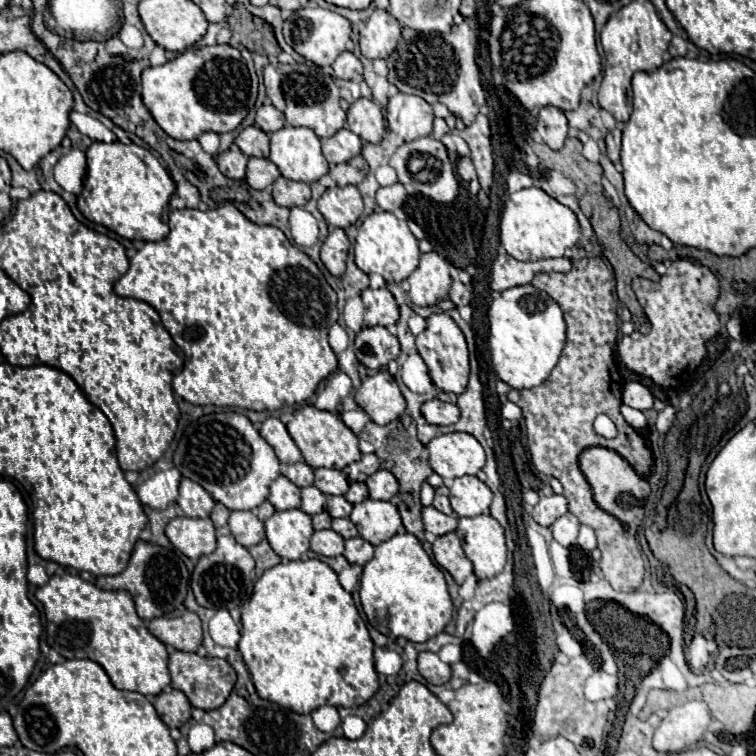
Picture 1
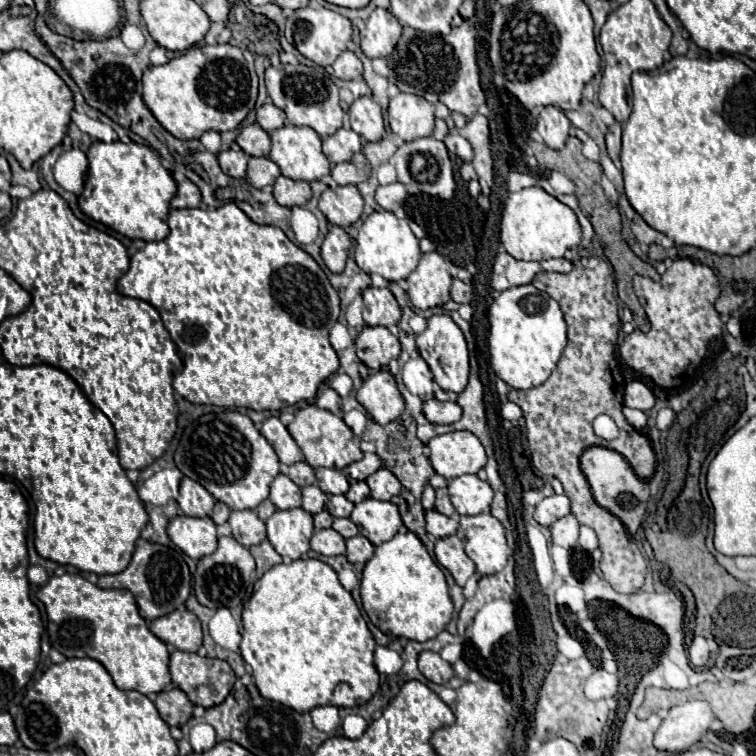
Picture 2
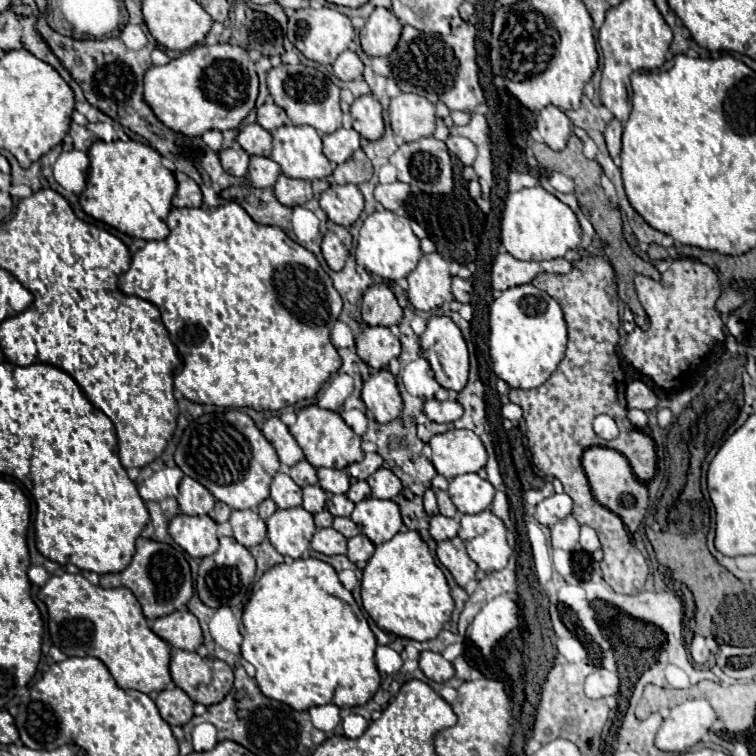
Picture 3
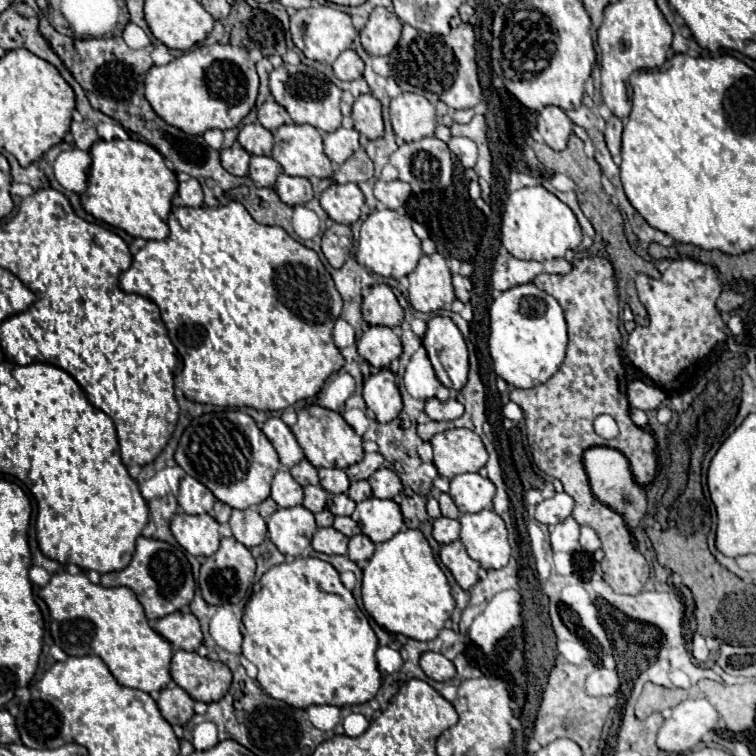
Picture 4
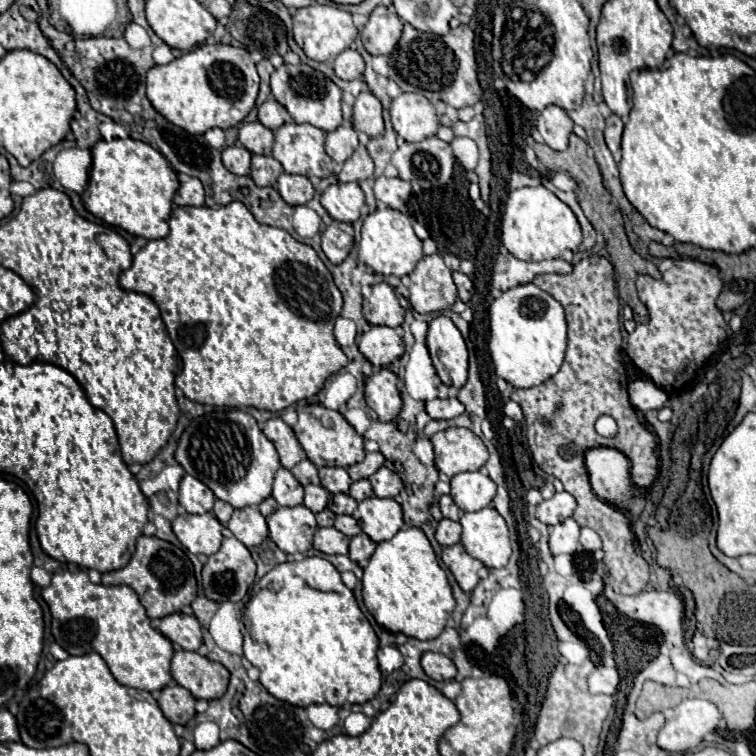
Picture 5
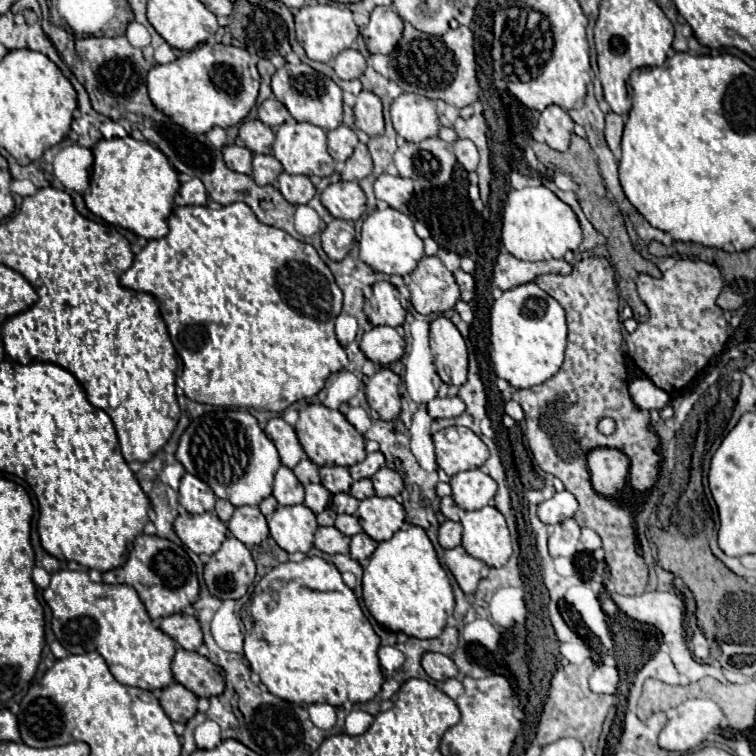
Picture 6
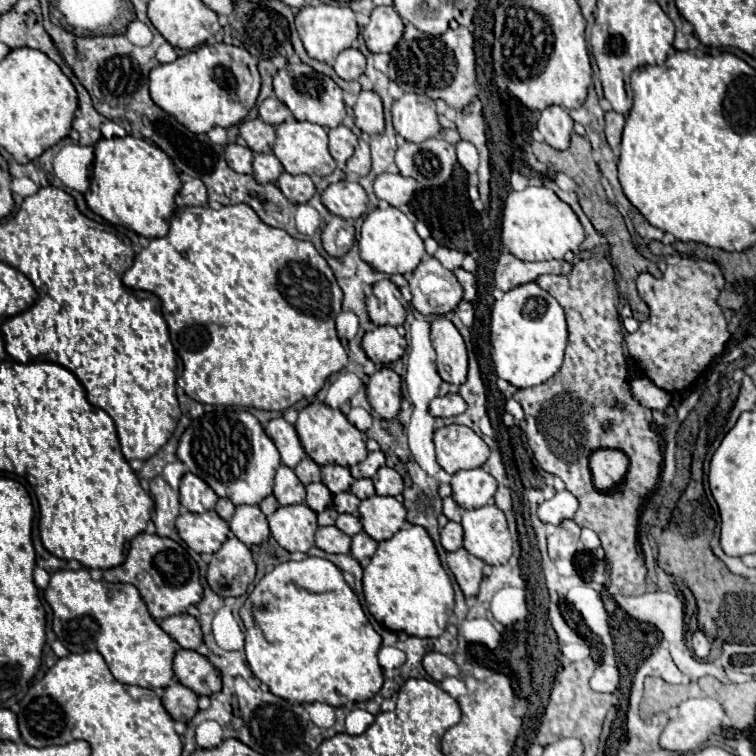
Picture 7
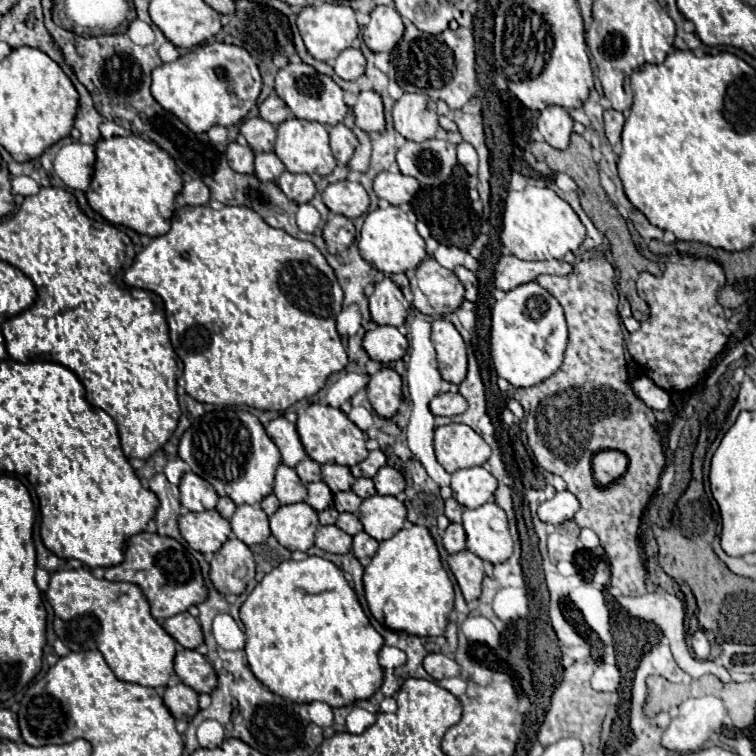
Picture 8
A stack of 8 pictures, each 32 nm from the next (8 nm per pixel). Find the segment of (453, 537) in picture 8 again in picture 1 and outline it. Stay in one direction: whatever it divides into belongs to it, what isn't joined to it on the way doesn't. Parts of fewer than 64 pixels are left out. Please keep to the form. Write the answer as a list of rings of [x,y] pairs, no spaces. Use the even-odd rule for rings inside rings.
[[[424,506],[422,508],[422,522],[424,522],[424,530],[432,532],[434,536],[442,536],[442,534],[456,530],[458,518],[442,514],[434,506]]]

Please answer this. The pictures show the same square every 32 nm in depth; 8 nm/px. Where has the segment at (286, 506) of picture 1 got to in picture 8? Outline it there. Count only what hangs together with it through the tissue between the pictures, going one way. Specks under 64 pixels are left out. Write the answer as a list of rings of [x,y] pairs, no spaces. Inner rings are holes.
[[[286,464],[278,466],[274,496],[280,500],[280,504],[296,504],[296,502],[306,500],[306,488],[302,486],[294,468],[290,468]]]

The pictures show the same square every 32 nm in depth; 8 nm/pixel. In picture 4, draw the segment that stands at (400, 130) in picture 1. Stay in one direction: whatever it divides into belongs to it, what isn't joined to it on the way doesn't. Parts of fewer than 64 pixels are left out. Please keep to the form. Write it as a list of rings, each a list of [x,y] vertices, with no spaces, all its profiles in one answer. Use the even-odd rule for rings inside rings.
[[[400,94],[390,102],[390,122],[404,142],[434,136],[436,110],[420,94]]]

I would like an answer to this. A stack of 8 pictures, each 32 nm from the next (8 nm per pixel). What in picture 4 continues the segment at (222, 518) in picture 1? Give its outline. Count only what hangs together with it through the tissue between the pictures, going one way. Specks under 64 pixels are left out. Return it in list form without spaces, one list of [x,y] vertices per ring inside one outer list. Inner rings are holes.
[[[216,502],[210,514],[214,516],[214,520],[216,520],[216,522],[224,524],[224,522],[228,522],[228,518],[230,518],[230,512],[232,512],[232,508],[230,508],[228,504],[224,504],[224,502]]]

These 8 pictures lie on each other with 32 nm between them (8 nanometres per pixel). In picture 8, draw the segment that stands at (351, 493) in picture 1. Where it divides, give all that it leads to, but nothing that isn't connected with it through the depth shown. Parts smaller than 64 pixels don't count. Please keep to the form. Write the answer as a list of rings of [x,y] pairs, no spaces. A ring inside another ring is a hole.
[[[358,478],[356,484],[352,486],[352,492],[360,498],[368,498],[368,496],[376,494],[376,488],[374,488],[374,482],[370,478]]]

